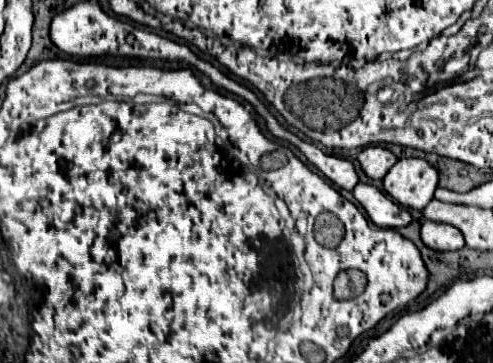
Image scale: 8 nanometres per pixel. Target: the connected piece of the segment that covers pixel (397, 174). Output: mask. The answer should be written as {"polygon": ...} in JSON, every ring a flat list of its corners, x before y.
{"polygon":[[401,158,383,178,383,188,397,204,423,210,437,188,437,172,421,158]]}

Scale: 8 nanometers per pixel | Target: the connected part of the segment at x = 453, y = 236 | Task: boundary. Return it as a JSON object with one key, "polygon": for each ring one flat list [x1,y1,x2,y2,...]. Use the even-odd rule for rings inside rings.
{"polygon":[[423,222,421,240,425,246,429,246,437,252,453,252,453,250,461,250,465,246,463,234,455,226,449,226,449,224]]}

